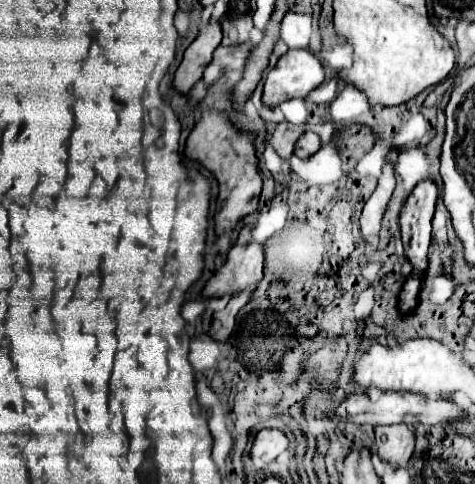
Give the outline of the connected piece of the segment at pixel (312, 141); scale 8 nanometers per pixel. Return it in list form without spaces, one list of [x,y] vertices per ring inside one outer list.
[[[308,131],[306,137],[298,141],[298,149],[294,151],[294,155],[298,155],[300,159],[310,159],[318,149],[320,149],[320,135],[316,131]]]

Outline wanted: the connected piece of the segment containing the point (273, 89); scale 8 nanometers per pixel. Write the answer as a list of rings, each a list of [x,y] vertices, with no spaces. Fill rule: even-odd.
[[[290,49],[264,79],[264,103],[278,105],[292,97],[308,97],[324,81],[320,59],[306,49]]]

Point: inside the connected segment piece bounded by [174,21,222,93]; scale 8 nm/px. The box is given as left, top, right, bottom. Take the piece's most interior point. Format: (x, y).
(199, 54)

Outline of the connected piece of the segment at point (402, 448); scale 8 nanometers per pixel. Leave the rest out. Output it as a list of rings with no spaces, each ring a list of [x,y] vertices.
[[[398,423],[398,425],[376,425],[374,427],[374,439],[376,439],[376,449],[378,455],[384,461],[396,463],[398,467],[406,467],[408,459],[412,457],[414,451],[414,441],[416,433],[410,425]]]

